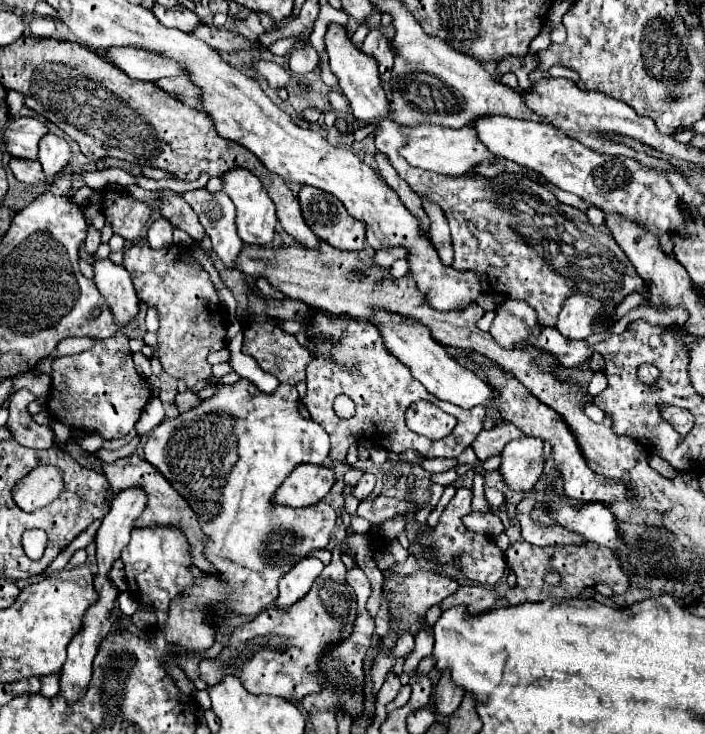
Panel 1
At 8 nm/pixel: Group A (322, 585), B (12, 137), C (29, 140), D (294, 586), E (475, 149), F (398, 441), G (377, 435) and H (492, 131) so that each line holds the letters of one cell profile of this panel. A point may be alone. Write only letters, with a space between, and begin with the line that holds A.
A
B C
D
E
F G
H

